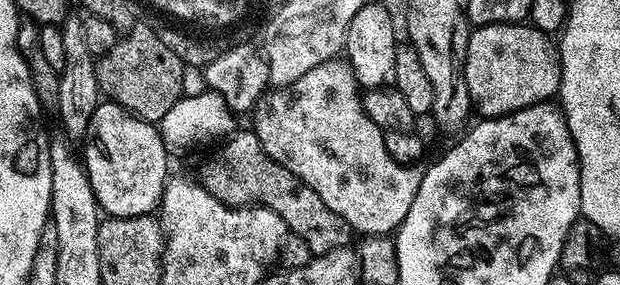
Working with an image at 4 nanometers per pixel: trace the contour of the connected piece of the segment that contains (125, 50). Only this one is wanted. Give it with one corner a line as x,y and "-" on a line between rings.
137,24
123,36
117,37
110,52
99,55
96,62
96,79
101,95
109,103
120,106
133,119
149,124
160,124
166,112
182,97
182,72
185,65
169,50
157,31

